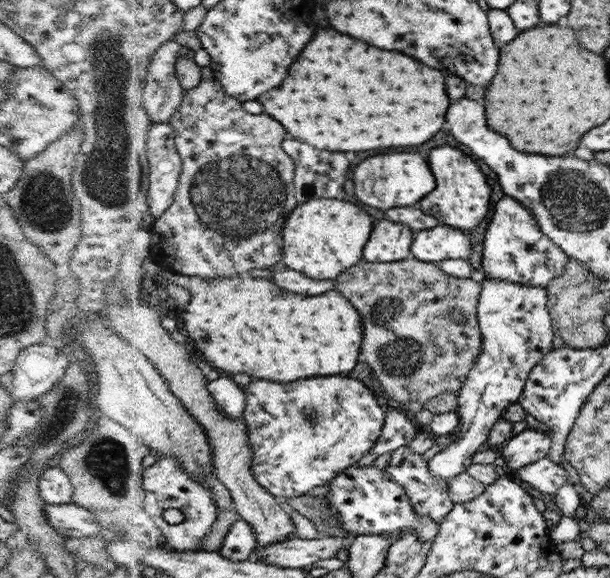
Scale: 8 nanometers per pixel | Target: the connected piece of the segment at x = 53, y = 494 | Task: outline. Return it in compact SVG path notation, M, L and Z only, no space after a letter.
M48 467L41 472L38 480L40 495L46 504L61 505L72 503L73 485L68 474L59 467Z

